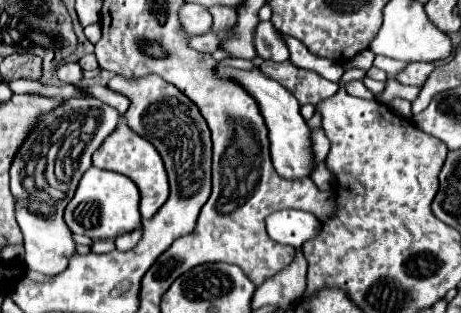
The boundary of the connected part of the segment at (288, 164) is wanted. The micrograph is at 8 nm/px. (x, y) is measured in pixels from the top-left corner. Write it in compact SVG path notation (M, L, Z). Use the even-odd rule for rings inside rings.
M217 66L217 72L221 76L229 76L233 80L237 80L257 100L257 104L261 108L261 114L263 114L263 118L267 122L267 128L269 128L271 160L273 160L273 166L275 166L277 174L287 178L287 180L311 176L311 172L315 168L311 128L307 126L305 118L301 116L301 112L299 112L301 104L295 100L295 96L291 96L291 92L287 92L287 88L283 88L279 82L267 78L263 72L257 72L257 70L243 72L243 70L235 70L235 68Z

